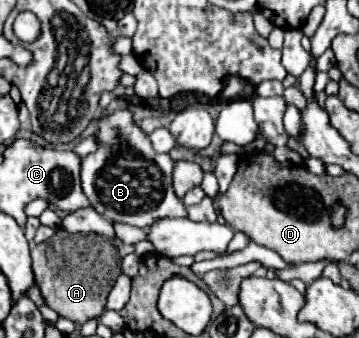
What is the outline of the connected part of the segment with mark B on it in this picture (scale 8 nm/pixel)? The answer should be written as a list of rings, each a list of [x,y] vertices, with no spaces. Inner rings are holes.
[[[115,111],[107,115],[99,123],[99,149],[83,159],[83,191],[89,197],[93,209],[109,219],[109,221],[119,221],[119,223],[129,223],[135,227],[149,227],[157,217],[187,217],[187,207],[185,203],[175,195],[173,191],[173,167],[175,161],[169,155],[161,155],[151,147],[149,137],[133,123],[131,111]]]

